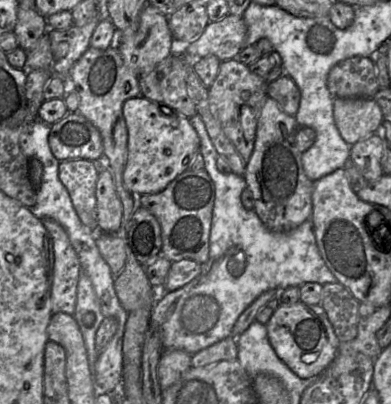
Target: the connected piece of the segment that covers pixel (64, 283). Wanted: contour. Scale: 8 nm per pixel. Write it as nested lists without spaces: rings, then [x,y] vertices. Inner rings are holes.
[[[40,218],[52,242],[54,252],[51,284],[51,312],[73,315],[76,308],[77,285],[81,265],[64,228],[49,218]]]

